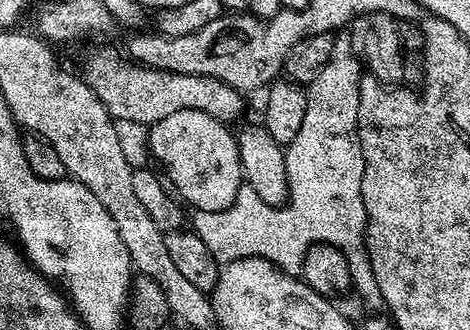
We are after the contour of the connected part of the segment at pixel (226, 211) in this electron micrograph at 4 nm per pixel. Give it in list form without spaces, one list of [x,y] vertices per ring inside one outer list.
[[[336,32],[334,47],[326,67],[318,72],[318,76],[307,85],[306,115],[298,128],[298,135],[284,151],[286,180],[288,181],[288,197],[283,205],[271,206],[254,192],[254,188],[241,185],[238,196],[234,196],[234,204],[230,208],[222,208],[214,212],[192,210],[191,229],[200,237],[202,244],[210,248],[210,256],[218,264],[242,260],[243,258],[261,258],[285,270],[287,274],[296,274],[304,265],[306,252],[312,246],[326,244],[341,250],[346,256],[352,290],[366,305],[369,311],[376,312],[384,306],[382,292],[378,292],[378,279],[374,277],[374,268],[370,264],[366,235],[368,233],[368,217],[366,204],[362,200],[362,176],[364,175],[364,153],[356,129],[358,128],[358,92],[360,79],[363,77],[362,63],[353,48],[351,33]]]

